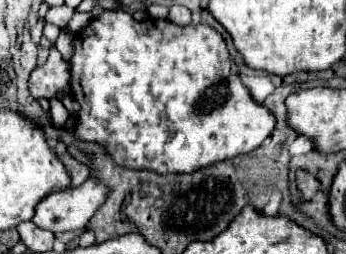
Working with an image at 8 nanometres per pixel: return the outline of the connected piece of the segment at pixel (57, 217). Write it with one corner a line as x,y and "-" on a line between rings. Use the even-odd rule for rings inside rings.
88,177
84,185
48,195
36,207
34,223
52,233
84,231
100,203
108,199
108,187
98,177

